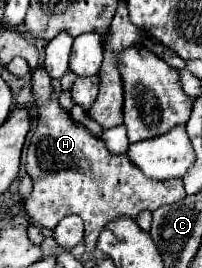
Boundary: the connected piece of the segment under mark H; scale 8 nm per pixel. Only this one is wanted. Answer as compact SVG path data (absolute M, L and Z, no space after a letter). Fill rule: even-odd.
M38 68L32 82L34 96L38 98L38 128L28 146L26 170L34 182L34 190L26 198L24 208L36 226L54 230L62 218L76 214L84 222L86 250L92 252L104 224L118 220L120 216L138 218L142 210L154 212L164 204L175 204L185 198L181 178L146 178L126 154L110 154L100 138L76 124L70 114L58 106L58 100L52 98L52 80L46 70Z

